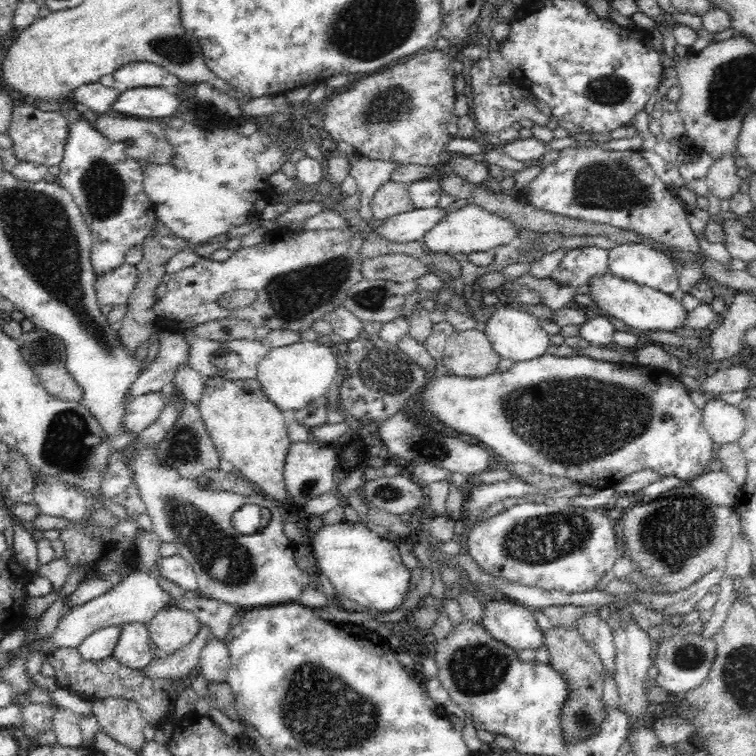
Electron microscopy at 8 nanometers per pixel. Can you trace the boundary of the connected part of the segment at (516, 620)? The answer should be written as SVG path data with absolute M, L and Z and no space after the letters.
M508 599L483 602L482 624L492 638L516 650L537 649L544 645L544 632L528 607Z

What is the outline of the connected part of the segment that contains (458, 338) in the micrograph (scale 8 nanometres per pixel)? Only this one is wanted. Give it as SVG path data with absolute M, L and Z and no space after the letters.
M473 328L455 331L448 337L440 362L449 374L482 378L497 370L500 359L485 331Z

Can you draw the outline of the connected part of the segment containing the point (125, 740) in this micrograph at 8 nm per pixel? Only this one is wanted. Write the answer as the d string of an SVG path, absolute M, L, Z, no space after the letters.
M105 698L93 701L93 710L100 725L100 730L108 734L119 745L129 750L142 751L146 738L140 707L134 701L125 698Z

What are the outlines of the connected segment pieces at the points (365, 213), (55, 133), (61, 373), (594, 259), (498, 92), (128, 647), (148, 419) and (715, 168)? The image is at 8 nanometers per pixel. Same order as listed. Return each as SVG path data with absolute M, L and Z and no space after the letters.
M336 141L335 148L344 152L346 156L355 157L350 163L349 175L356 179L357 188L361 193L359 214L366 221L372 220L372 197L380 187L388 185L392 172L400 166L400 163L362 157L355 152L353 146L344 141Z
M16 104L13 106L7 134L12 139L12 152L20 163L34 163L48 168L59 166L69 131L68 120L59 112L44 111L34 105Z
M42 329L24 331L17 338L24 360L30 365L41 387L63 401L80 402L82 390L66 371L65 344L55 334Z
M579 247L567 252L560 265L552 274L558 285L582 287L595 275L609 271L609 251L601 247Z
M485 56L471 62L470 76L472 76L471 89L473 95L473 105L470 114L475 117L478 129L481 131L498 135L500 130L512 126L514 122L518 122L523 118L532 120L532 122L538 124L538 126L547 124L549 118L544 115L535 104L528 103L522 99L516 99L512 95L510 89L511 84L490 84L488 80L493 76L493 64Z
M136 622L134 624L122 624L120 640L112 652L122 666L136 670L144 668L154 660L150 651L150 637L147 626Z
M160 391L135 396L126 404L125 430L139 433L148 428L160 416L166 402L164 394Z
M731 157L718 158L705 176L709 192L720 200L729 200L739 191L744 190L745 180L736 173L738 166Z

